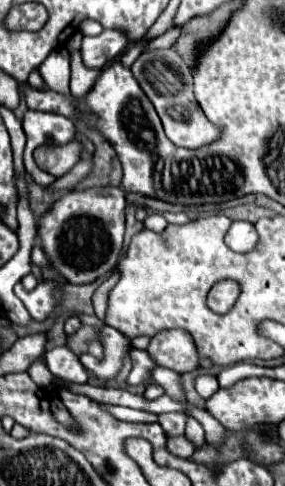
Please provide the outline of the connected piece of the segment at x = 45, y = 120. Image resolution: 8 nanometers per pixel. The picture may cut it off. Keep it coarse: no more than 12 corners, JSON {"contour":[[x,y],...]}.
{"contour":[[29,109],[23,115],[25,169],[39,185],[55,177],[37,169],[35,147],[75,137],[71,119]]}

